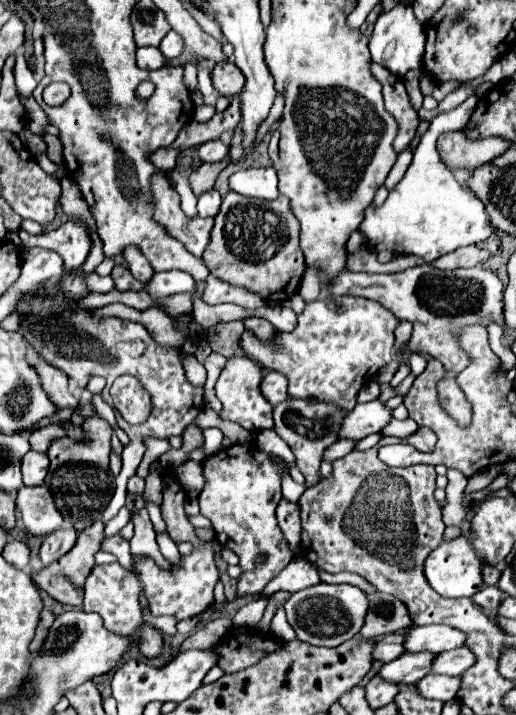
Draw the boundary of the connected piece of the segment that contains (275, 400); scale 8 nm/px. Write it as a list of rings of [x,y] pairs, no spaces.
[[[269,372],[261,382],[261,392],[271,406],[287,400],[287,378],[279,372]]]

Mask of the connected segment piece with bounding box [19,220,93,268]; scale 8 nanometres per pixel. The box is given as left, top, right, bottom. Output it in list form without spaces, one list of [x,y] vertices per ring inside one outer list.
[[[69,220],[55,232],[45,232],[41,236],[33,236],[33,234],[21,230],[19,238],[25,248],[41,246],[41,248],[59,252],[65,260],[65,268],[81,266],[87,260],[91,246],[93,246],[91,232],[81,220]]]

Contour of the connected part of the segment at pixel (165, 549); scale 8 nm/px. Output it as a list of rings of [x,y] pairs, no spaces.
[[[159,532],[159,534],[157,534],[157,544],[159,544],[159,550],[161,550],[161,554],[163,554],[163,556],[165,556],[169,562],[179,558],[177,546],[175,546],[175,542],[169,538],[169,534],[165,534],[165,532]]]

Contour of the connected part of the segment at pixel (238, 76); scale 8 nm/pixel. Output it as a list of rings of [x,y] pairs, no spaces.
[[[227,62],[227,64],[215,64],[215,68],[211,72],[211,78],[213,78],[215,90],[221,96],[225,96],[225,98],[233,98],[235,94],[239,94],[241,88],[243,88],[243,84],[245,84],[243,74],[231,62]]]

